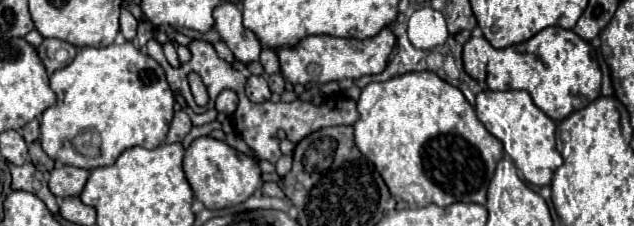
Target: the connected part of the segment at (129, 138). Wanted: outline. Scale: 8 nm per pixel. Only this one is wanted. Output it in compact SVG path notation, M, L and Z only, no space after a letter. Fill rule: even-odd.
M125 42L123 46L111 44L105 48L81 48L71 64L51 74L51 88L57 94L57 104L45 110L41 116L39 142L49 158L69 166L93 170L99 166L111 166L117 156L131 146L157 148L163 144L163 138L167 136L169 124L173 120L175 100L171 88L167 86L163 68L131 42ZM85 128L95 128L101 136L101 154L97 158L85 158L73 150L71 140Z

